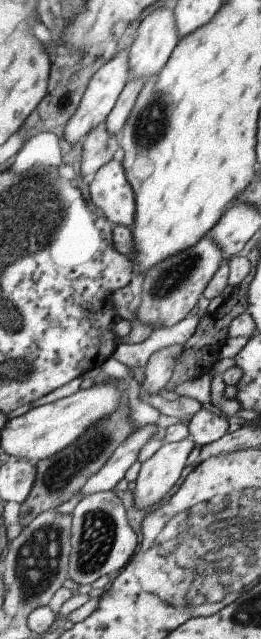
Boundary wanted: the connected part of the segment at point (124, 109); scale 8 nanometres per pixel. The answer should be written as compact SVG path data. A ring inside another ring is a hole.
M132 78L132 80L126 82L104 122L104 130L107 130L108 134L118 137L122 128L124 128L124 122L126 122L126 118L128 118L134 106L143 84L142 78Z

